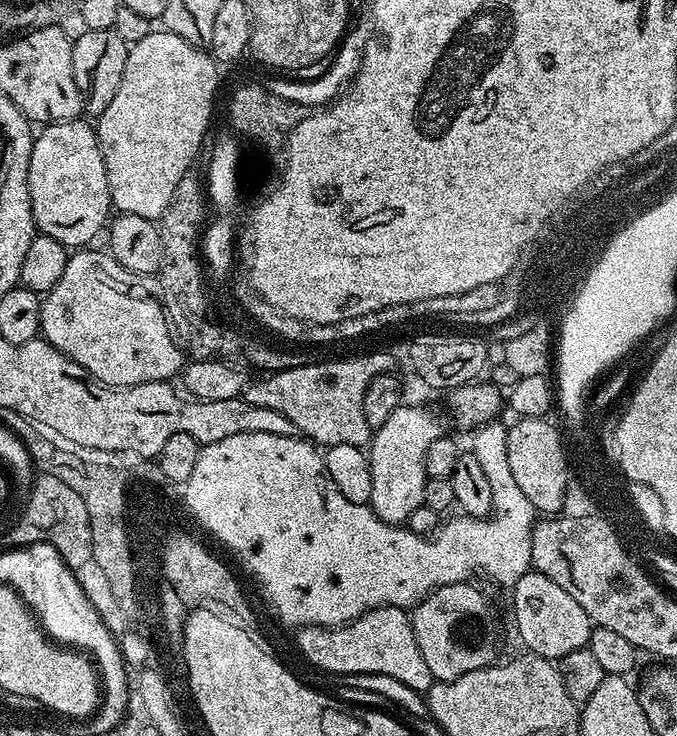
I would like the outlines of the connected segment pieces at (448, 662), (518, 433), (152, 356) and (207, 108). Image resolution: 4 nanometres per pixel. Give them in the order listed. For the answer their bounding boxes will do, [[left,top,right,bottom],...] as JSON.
[[411,582,497,681],[506,418,570,514],[40,250,186,388],[94,31,218,221]]

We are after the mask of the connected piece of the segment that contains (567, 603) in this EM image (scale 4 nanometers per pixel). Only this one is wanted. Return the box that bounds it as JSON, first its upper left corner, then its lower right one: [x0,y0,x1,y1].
[510,570,594,662]

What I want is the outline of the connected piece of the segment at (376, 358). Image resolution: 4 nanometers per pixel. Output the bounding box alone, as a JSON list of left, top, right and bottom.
[243,352,392,448]

